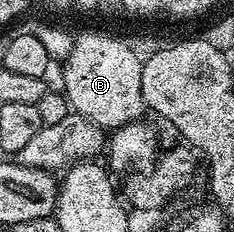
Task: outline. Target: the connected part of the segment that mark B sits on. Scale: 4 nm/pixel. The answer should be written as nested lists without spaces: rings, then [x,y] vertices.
[[[101,33],[77,35],[62,68],[64,97],[68,106],[84,120],[114,131],[144,116],[147,108],[141,95],[143,61],[123,40]]]

